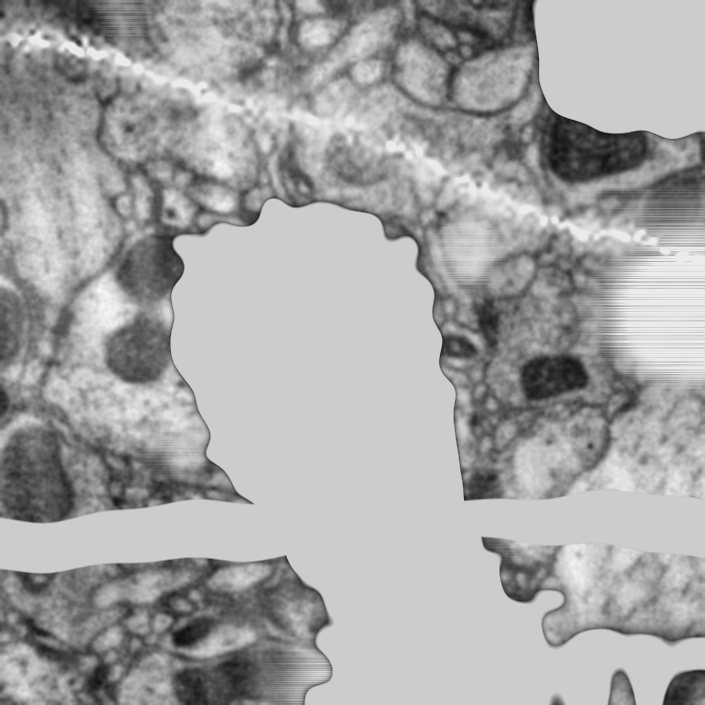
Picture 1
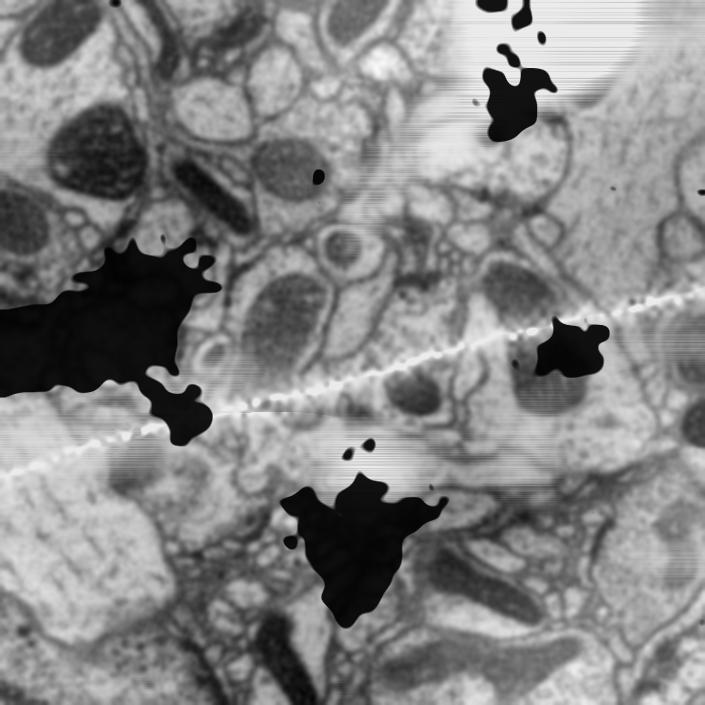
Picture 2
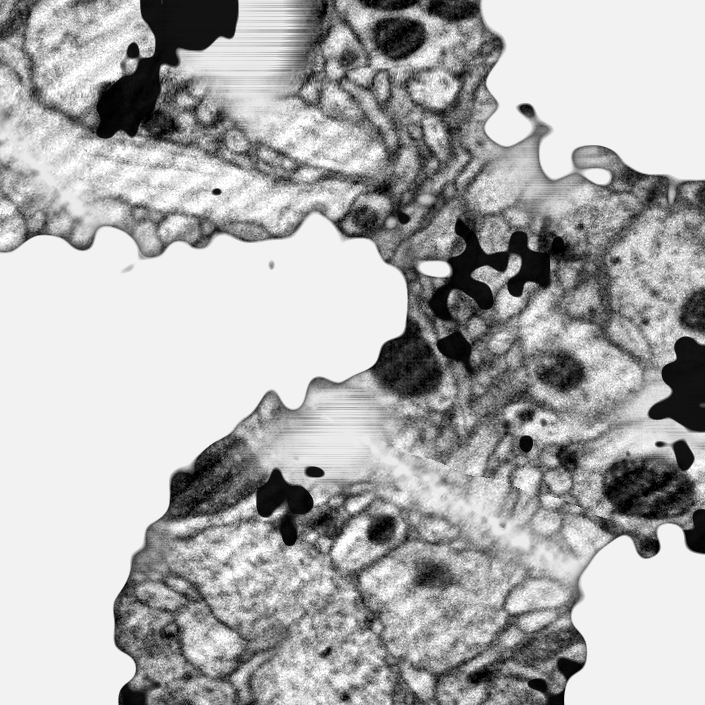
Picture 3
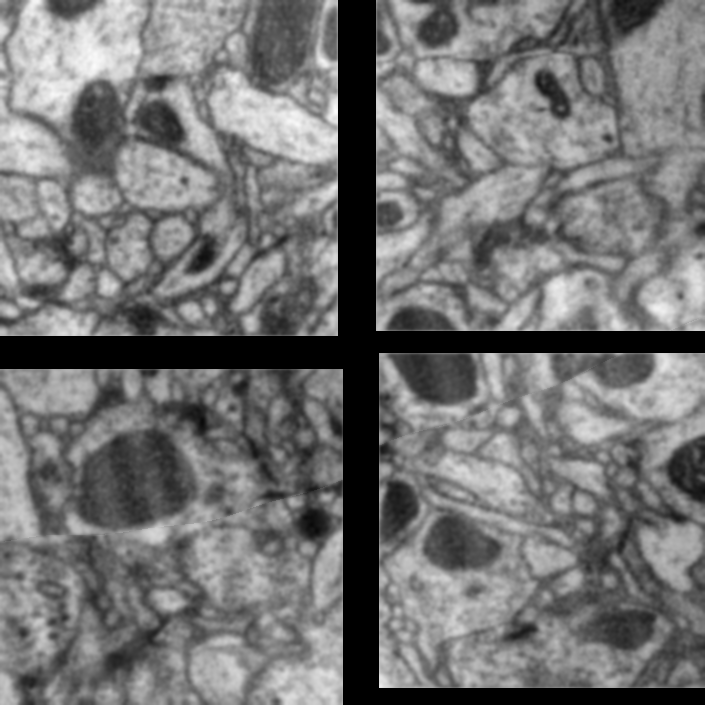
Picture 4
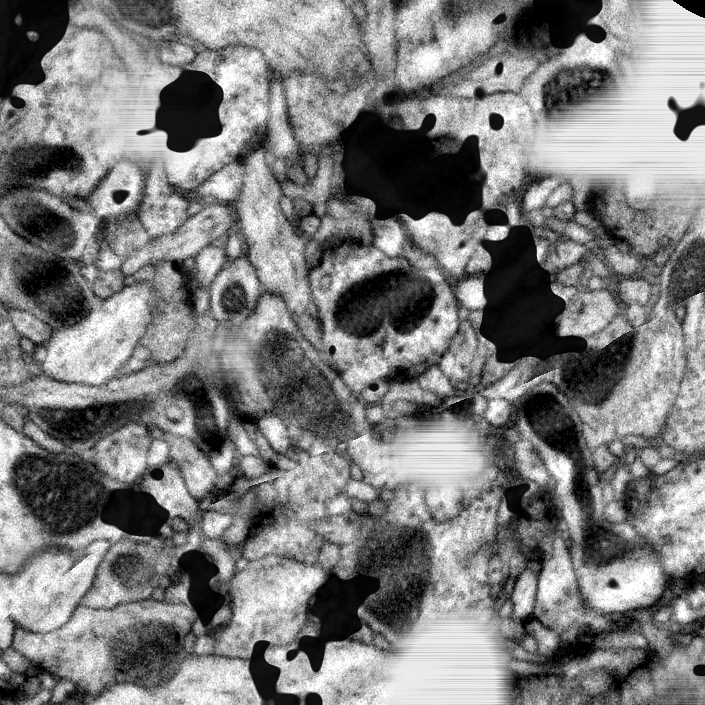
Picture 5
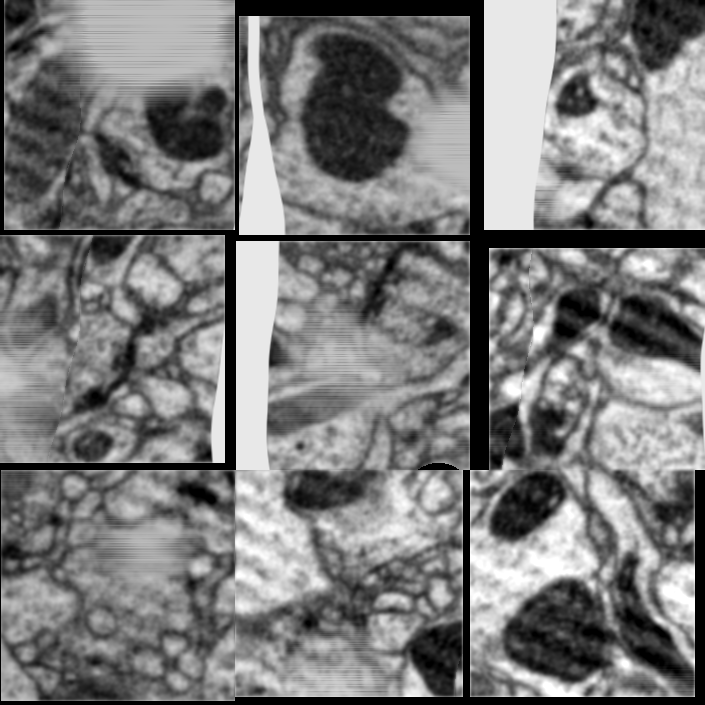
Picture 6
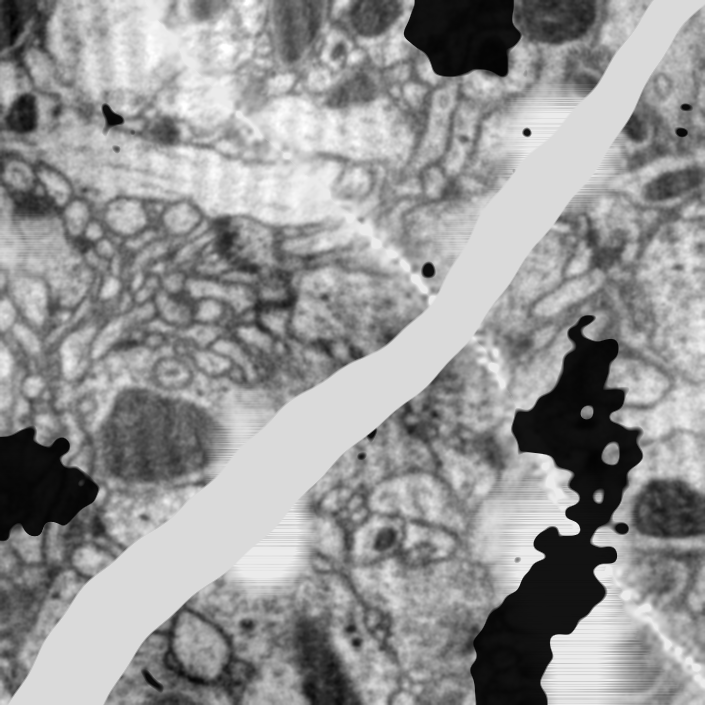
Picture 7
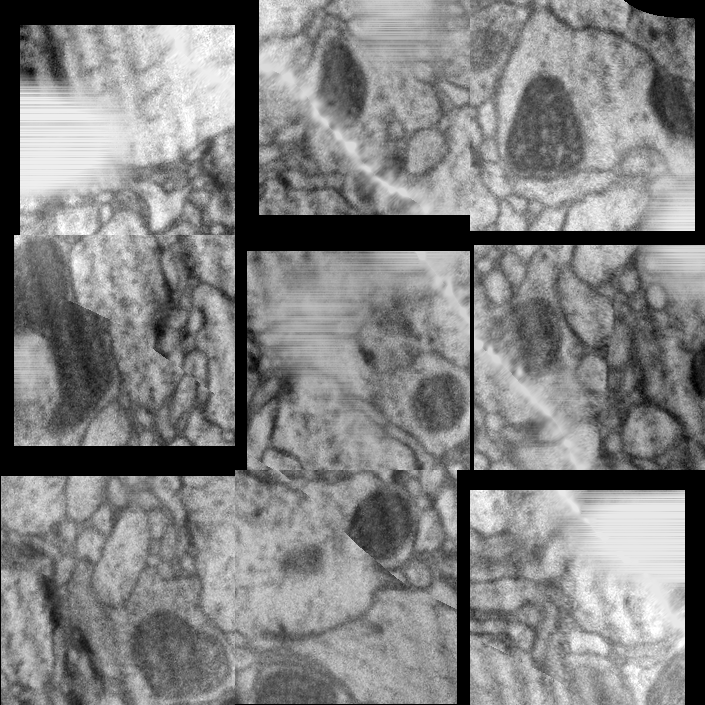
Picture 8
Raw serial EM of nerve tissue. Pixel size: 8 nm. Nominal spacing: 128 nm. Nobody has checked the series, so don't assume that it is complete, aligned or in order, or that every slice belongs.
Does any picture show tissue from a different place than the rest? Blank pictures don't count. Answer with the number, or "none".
none

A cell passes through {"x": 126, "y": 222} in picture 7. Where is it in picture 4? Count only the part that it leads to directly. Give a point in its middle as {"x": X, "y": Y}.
{"x": 74, "y": 55}

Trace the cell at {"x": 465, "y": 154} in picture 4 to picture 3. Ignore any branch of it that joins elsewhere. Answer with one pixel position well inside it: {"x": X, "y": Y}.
{"x": 436, "y": 135}

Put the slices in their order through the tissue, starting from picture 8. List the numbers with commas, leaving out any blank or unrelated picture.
8, 1, 2, 6, 5, 4, 3, 7

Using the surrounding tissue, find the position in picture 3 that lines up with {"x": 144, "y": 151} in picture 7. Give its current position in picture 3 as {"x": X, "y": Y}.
{"x": 131, "y": 146}

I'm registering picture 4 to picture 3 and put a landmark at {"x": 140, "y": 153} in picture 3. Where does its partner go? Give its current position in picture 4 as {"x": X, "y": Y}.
{"x": 130, "y": 151}

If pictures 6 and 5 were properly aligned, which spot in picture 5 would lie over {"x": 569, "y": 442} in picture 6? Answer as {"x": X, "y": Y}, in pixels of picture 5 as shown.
{"x": 671, "y": 487}

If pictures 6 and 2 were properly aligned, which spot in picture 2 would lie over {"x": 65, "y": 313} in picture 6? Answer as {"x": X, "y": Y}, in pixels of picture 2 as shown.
{"x": 313, "y": 67}

